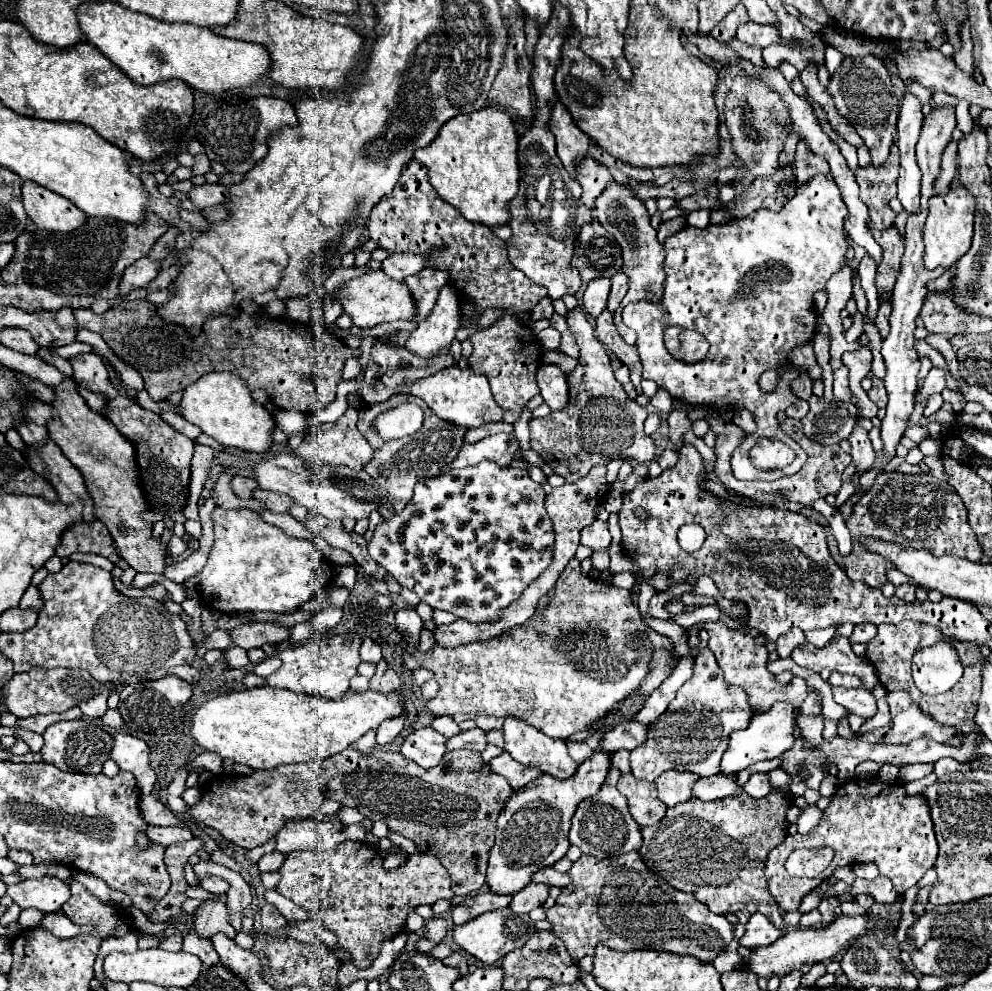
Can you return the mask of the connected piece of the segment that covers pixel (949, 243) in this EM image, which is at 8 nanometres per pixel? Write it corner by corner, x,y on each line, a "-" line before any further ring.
963,186
949,190
947,194
933,196
929,200
929,216
923,226
923,244
925,244
923,264
927,268
937,266
951,268
971,248
973,212
975,212
975,198
971,198
971,194

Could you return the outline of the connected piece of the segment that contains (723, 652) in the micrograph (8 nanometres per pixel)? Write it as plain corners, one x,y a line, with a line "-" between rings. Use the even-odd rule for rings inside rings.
705,622
703,628
709,632
709,650
715,654
719,668
725,674
725,680
733,686
741,686
749,700
751,700
751,712
761,714
767,712
775,702
787,700
795,706
795,720
801,716
799,704
805,700
805,680
803,678
793,678
789,684
781,684
773,672
767,670
769,662
769,652
765,646
755,646
751,634
741,634
739,630
727,628
723,622

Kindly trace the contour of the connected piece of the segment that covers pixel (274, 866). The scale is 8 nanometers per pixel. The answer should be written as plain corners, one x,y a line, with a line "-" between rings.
271,852
271,854
263,856
263,858
259,860
257,866
259,866
261,872
275,872
275,870
279,870
279,866
283,864
283,860
285,860
283,854
279,854
279,852

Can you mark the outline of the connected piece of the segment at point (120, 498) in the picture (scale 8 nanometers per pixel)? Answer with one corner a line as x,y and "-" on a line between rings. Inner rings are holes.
65,380
55,388
55,392
55,416
49,422
51,440
81,470
87,490
95,502
95,514
109,528
121,558
137,572
161,574
165,568
165,544
161,540
153,540
151,526
139,518
139,514
147,510
147,504
143,502
143,494
137,484
139,476
135,474
135,448
115,430
115,426
111,426
111,422
85,404
71,380

